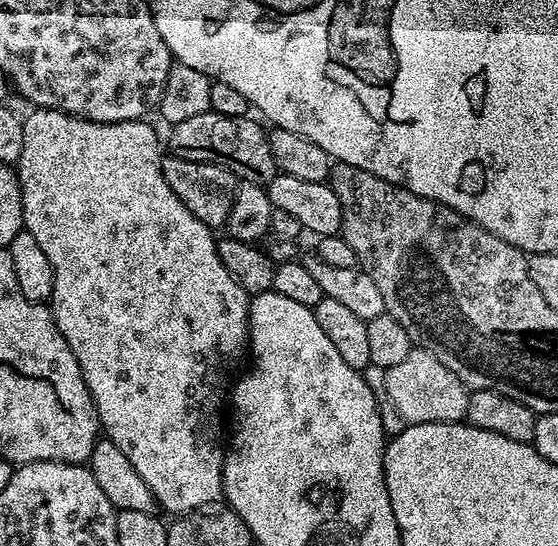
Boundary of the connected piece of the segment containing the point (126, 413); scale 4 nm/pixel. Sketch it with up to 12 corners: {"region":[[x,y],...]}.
{"region":[[23,119],[102,434],[220,502],[247,290],[143,119]]}

